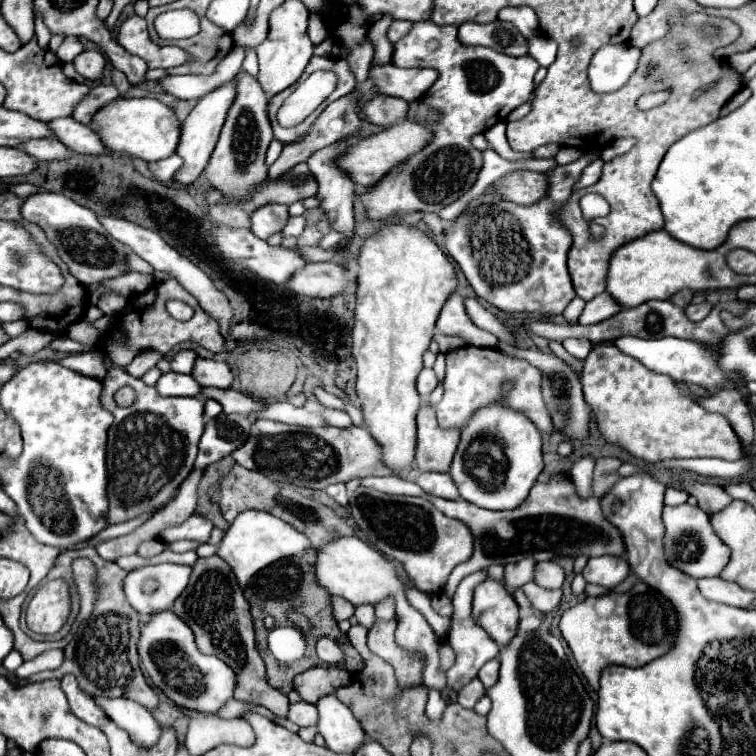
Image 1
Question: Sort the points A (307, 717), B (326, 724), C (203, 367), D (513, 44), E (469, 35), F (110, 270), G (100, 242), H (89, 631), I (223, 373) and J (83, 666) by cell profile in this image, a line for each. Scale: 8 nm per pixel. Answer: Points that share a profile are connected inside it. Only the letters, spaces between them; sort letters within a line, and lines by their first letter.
A
B
C I
D E
F G
H J

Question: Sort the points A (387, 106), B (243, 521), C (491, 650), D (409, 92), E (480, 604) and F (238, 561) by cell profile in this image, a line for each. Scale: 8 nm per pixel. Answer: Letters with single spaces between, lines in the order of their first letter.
A
B F
C
D
E

